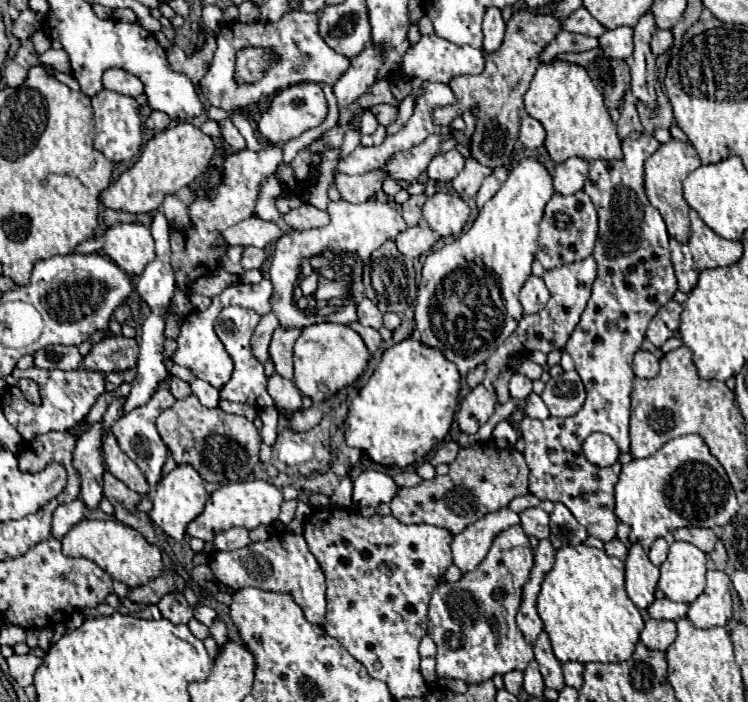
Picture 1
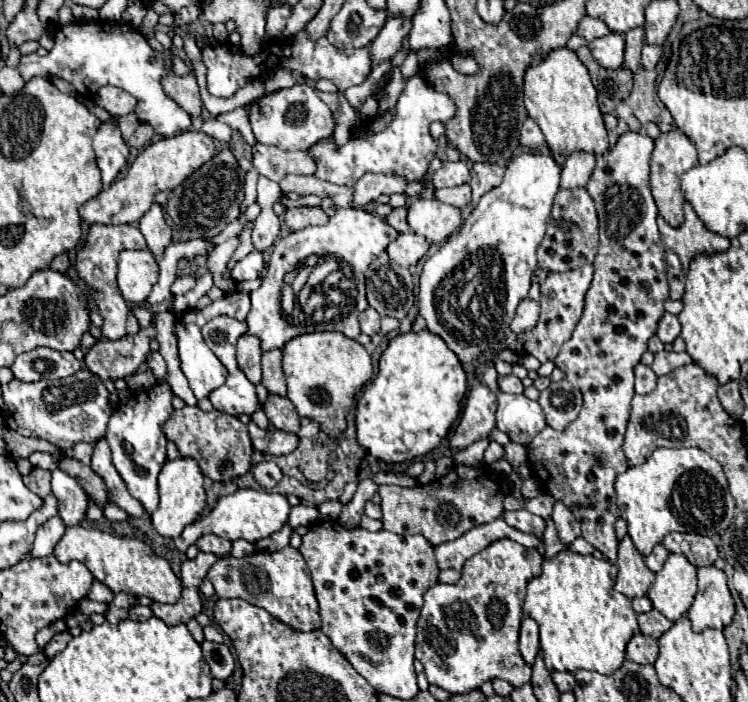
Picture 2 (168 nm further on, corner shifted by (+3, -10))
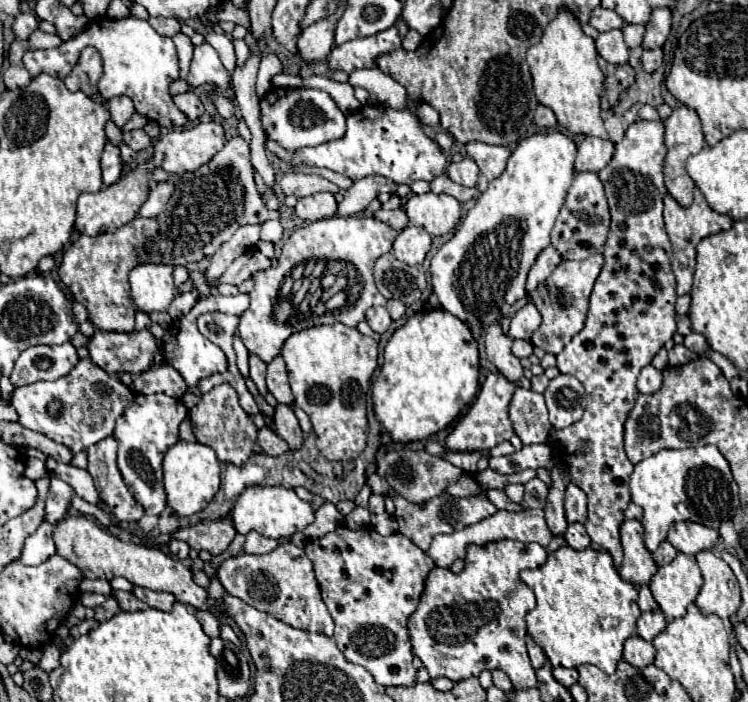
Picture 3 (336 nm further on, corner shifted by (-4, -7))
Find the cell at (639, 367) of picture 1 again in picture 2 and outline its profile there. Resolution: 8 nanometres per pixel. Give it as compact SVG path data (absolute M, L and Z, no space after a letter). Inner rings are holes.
M637 364L635 366L635 392L649 394L655 388L655 384L657 384L655 372L645 364Z

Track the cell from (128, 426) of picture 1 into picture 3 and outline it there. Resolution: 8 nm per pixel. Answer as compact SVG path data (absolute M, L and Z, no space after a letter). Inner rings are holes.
M164 393L136 395L134 403L116 421L114 439L118 441L118 469L134 499L144 507L148 515L160 515L166 507L166 493L162 483L162 459L164 453L178 441L178 425L188 415L188 409L180 399Z

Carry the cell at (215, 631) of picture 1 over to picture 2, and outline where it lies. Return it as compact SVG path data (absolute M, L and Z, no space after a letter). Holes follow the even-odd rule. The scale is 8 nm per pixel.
M203 642L203 656L211 668L211 676L219 678L219 680L227 680L233 674L235 668L235 660L229 652L229 648L225 644L215 644L215 642Z

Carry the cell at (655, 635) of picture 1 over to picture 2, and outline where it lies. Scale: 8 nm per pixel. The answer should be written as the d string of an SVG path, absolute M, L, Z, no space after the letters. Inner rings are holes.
M635 634L627 644L627 658L637 664L655 664L657 660L657 638Z

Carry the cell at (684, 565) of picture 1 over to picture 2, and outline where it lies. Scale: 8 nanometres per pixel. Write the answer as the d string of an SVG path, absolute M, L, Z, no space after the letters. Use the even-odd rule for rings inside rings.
M669 554L661 572L655 574L655 582L649 590L653 608L669 620L681 618L693 604L697 592L697 568L681 554Z

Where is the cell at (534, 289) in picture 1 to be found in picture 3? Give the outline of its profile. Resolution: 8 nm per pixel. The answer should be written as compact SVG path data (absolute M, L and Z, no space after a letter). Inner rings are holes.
M528 303L524 305L510 321L510 329L508 329L508 335L512 339L530 339L532 333L540 327L542 323L542 317L540 317L540 311L536 309L534 303Z

